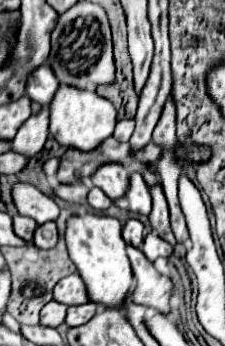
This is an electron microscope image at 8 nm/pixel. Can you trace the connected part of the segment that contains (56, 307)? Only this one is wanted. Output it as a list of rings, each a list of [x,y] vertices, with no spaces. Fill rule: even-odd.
[[[49,301],[49,303],[41,309],[41,325],[59,327],[59,325],[65,321],[65,313],[67,313],[67,307],[65,307],[63,303]]]

